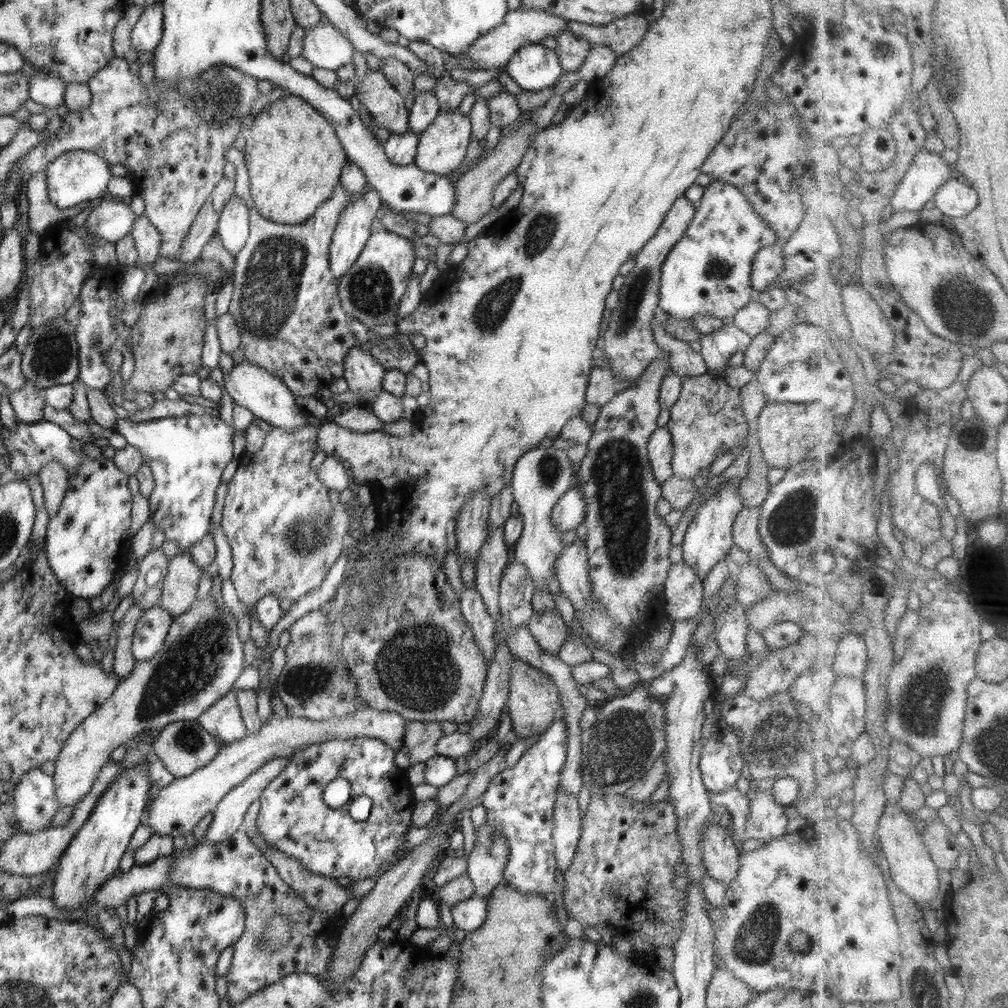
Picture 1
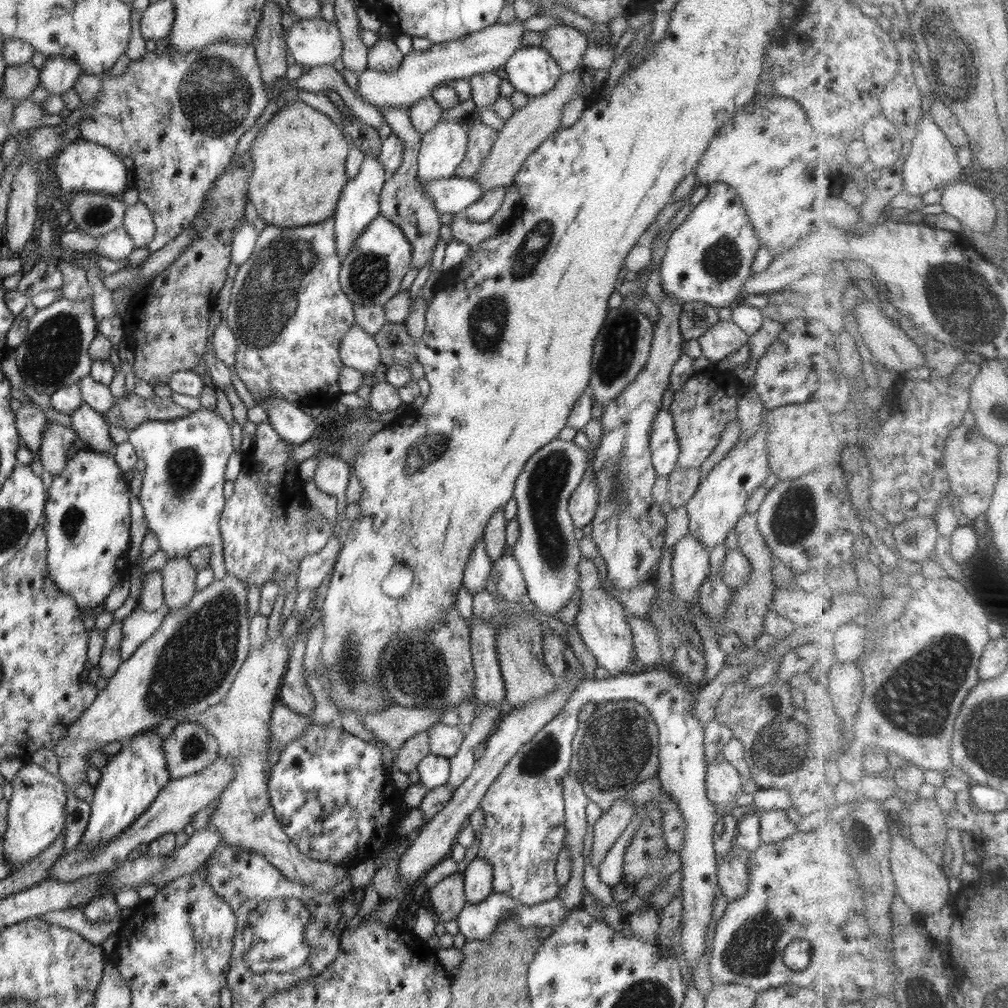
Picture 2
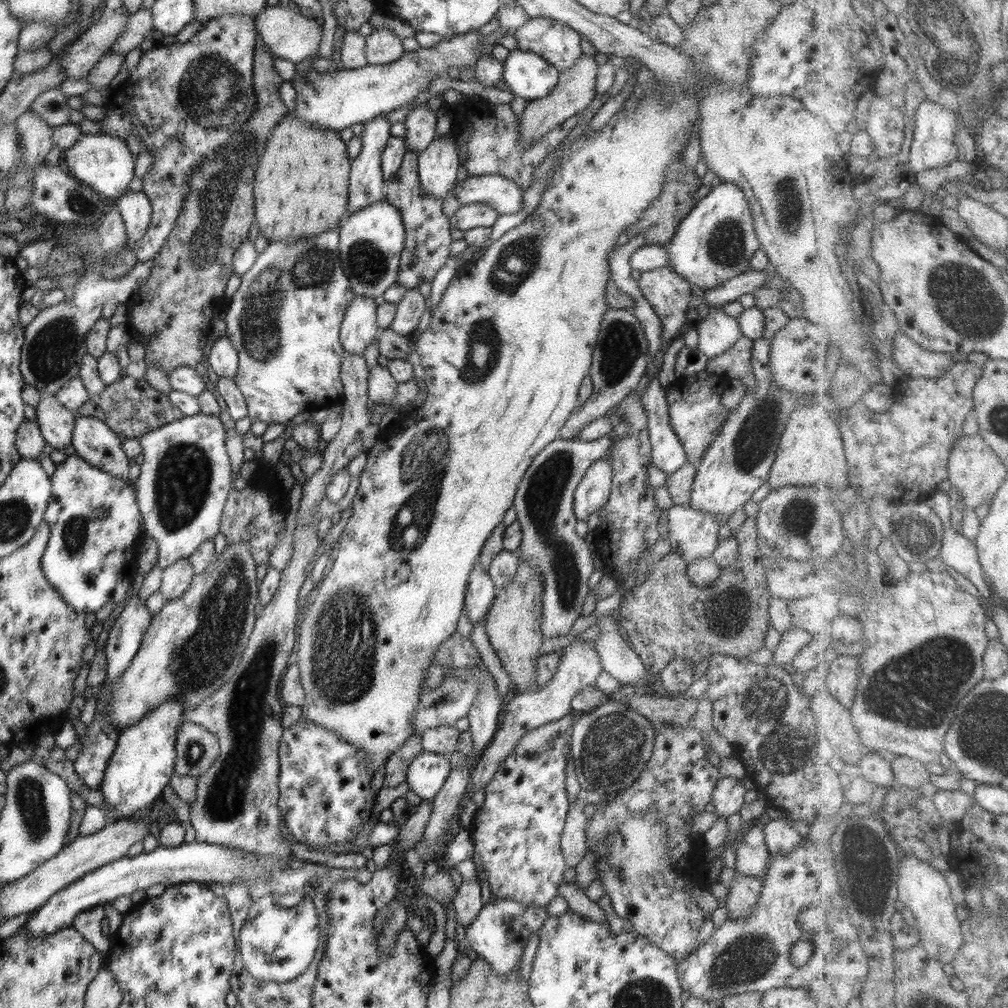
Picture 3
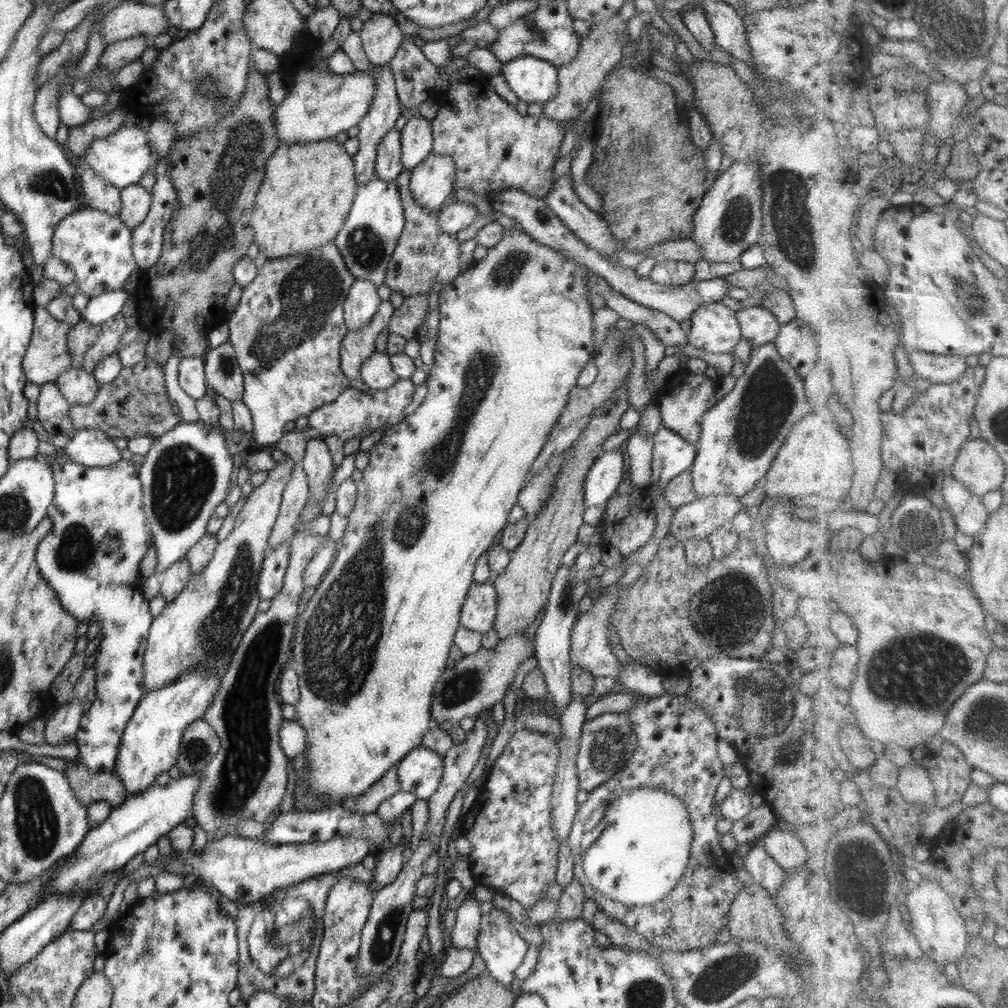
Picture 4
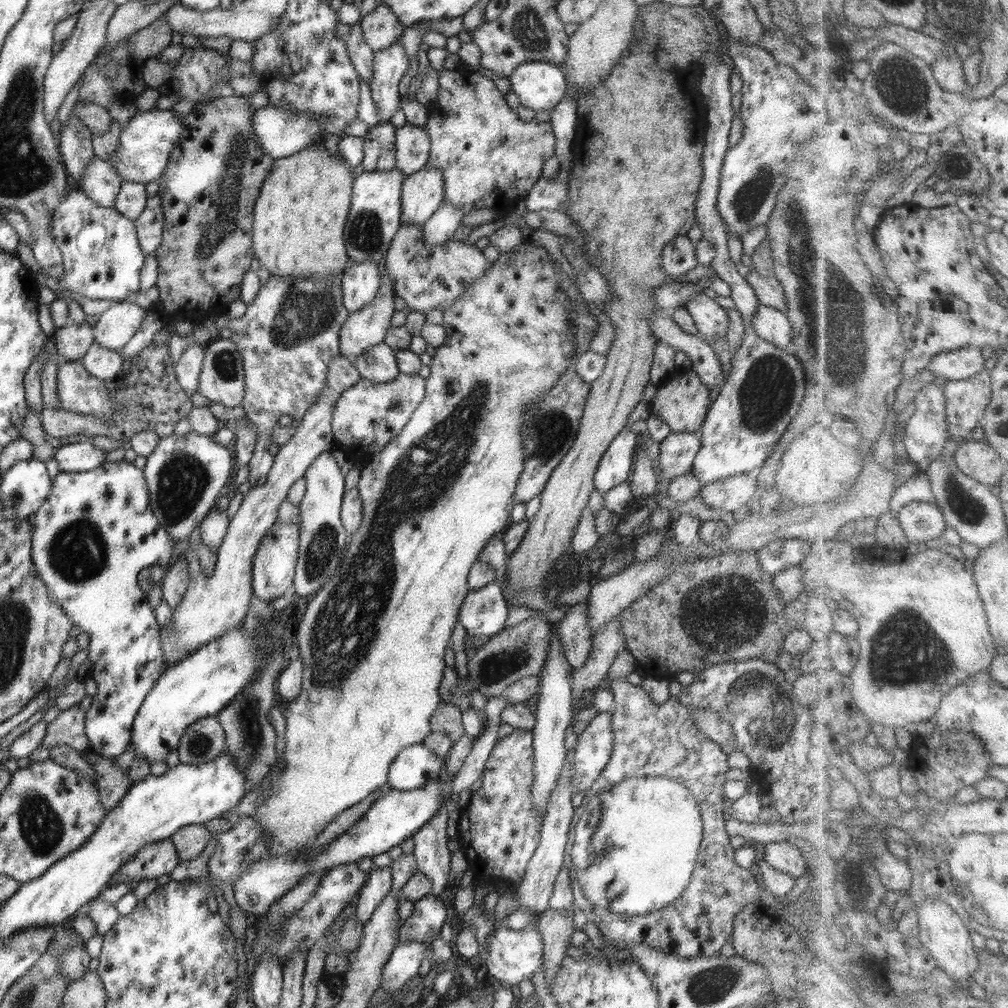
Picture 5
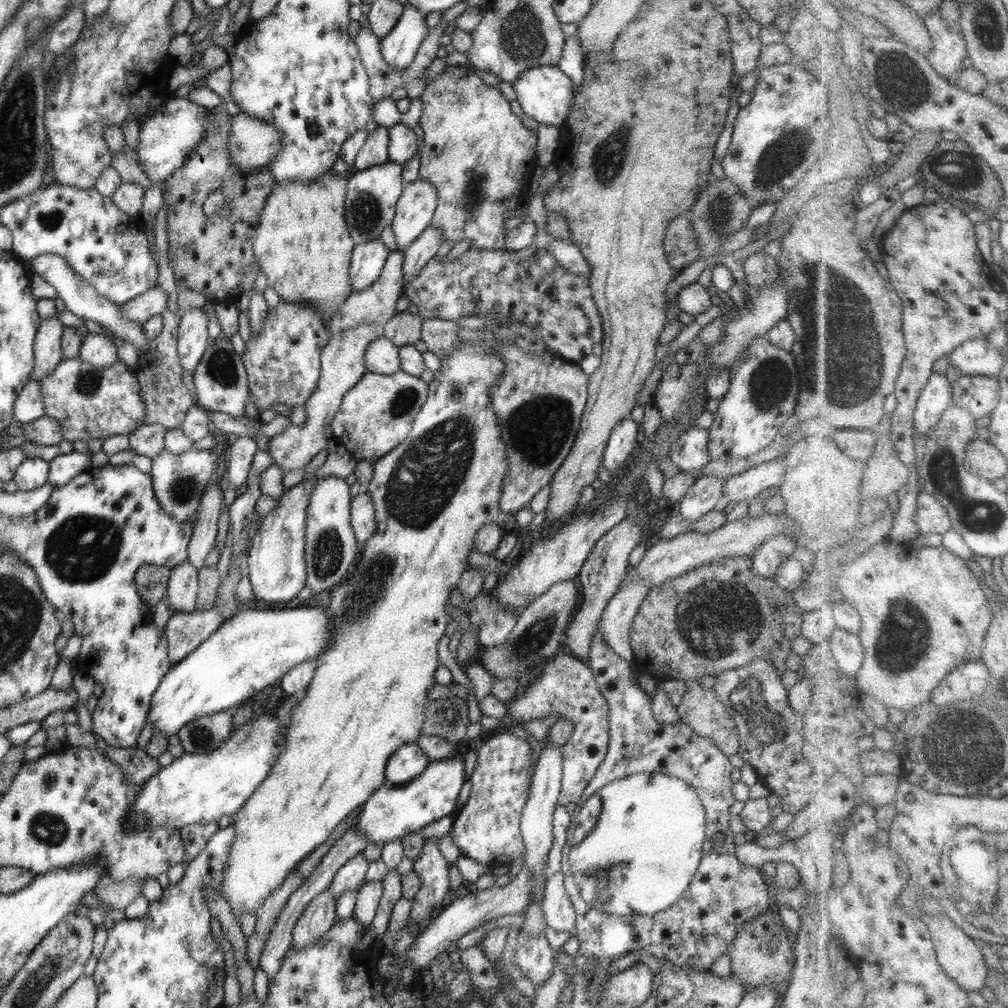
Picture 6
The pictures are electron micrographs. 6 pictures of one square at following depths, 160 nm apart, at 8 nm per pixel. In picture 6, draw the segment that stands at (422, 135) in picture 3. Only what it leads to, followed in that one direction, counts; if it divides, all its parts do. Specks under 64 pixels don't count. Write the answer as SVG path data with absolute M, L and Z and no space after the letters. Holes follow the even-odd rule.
M402 123L394 124L389 128L388 154L390 162L405 165L408 160L412 160L416 156L418 150L421 150L421 147L413 128Z

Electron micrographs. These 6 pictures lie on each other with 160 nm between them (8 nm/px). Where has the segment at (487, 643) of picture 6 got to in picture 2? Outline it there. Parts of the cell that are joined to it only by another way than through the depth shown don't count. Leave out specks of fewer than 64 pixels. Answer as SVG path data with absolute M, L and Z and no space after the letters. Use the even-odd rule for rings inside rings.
M483 538L476 539L476 544L472 546L470 558L466 562L466 568L463 573L463 586L474 596L476 592L486 590L488 584L488 575L493 570L493 560L486 554Z

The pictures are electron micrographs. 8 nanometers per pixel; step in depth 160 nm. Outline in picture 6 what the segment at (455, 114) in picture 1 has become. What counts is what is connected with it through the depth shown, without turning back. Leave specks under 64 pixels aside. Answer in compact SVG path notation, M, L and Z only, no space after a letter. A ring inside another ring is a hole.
M418 177L415 182L404 184L404 190L396 205L395 217L391 222L398 250L406 250L431 225L437 206L438 194L430 182L420 180Z

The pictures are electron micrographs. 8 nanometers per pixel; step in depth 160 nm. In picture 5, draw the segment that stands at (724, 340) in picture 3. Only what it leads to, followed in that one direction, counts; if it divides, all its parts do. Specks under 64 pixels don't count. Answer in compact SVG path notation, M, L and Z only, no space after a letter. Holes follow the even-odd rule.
M703 292L695 294L692 300L685 304L685 308L694 319L696 329L704 340L718 339L728 333L729 319L726 309Z

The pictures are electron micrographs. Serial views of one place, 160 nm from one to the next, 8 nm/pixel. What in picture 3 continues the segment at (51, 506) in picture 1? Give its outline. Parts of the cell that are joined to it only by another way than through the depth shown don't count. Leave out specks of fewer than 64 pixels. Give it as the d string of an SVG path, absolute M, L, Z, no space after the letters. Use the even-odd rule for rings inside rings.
M44 393L36 406L36 419L48 446L63 450L71 444L76 413L64 408L55 394Z

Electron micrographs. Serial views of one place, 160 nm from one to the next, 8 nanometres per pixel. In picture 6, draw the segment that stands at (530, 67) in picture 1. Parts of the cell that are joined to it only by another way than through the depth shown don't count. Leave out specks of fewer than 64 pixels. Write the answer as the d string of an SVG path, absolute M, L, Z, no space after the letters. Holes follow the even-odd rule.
M538 66L522 72L513 84L516 100L524 113L543 125L562 128L570 114L574 100L574 85L570 77L560 71L557 66Z

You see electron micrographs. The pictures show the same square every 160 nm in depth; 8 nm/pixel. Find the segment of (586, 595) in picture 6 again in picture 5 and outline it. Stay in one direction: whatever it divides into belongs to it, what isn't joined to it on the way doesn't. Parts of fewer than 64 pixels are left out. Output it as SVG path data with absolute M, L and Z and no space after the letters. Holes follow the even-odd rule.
M588 600L572 606L565 617L558 622L558 632L564 656L572 670L580 669L586 663L591 652L592 636L587 614Z

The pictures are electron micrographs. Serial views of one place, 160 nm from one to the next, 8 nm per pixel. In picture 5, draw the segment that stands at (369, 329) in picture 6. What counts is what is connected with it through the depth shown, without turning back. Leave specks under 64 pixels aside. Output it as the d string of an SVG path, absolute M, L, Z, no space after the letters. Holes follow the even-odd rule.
M337 354L328 363L326 386L318 400L310 405L308 412L299 420L294 436L286 444L280 445L267 474L266 483L252 487L243 496L241 507L229 522L227 534L216 553L216 564L210 574L202 573L196 549L180 551L180 556L188 564L189 586L182 598L182 604L173 608L171 623L161 628L161 649L166 668L177 664L185 656L194 653L203 644L224 636L231 628L241 626L250 610L253 598L252 561L272 526L277 522L279 506L287 499L290 487L305 475L306 469L320 453L332 451L335 438L332 434L332 413L342 392L354 386L361 376L358 369L347 358Z

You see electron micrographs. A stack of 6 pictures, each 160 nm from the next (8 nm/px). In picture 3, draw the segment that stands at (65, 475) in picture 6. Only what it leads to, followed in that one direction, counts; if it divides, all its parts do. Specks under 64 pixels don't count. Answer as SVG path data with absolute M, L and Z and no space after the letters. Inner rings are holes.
M76 414L71 444L86 462L131 482L128 477L130 457L123 451L118 435L99 418Z

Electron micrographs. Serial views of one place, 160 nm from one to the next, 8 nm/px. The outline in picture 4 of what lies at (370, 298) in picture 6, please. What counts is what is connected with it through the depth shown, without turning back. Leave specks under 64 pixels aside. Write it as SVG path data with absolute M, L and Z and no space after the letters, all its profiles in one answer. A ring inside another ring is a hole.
M383 300L368 325L364 325L362 329L347 331L341 342L340 360L342 372L349 380L360 380L361 366L376 352L376 337L388 327L395 309L389 300Z

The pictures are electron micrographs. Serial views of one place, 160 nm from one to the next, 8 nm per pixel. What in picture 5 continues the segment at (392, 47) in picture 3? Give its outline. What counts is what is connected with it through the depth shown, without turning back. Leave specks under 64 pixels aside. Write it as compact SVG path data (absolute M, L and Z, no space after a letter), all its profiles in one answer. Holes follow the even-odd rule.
M384 2L358 23L366 44L374 53L392 46L405 31L405 26Z

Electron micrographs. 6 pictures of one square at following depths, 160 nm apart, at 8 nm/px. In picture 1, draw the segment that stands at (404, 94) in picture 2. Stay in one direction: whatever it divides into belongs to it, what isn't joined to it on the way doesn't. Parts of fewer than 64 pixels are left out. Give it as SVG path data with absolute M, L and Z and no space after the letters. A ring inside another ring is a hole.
M520 6L516 10L509 10L502 24L479 37L462 55L456 55L456 57L462 57L463 60L465 58L478 64L480 72L484 73L487 70L504 68L508 60L518 52L518 48L528 44L539 44L548 36L556 38L559 32L568 31L568 21L554 13Z

